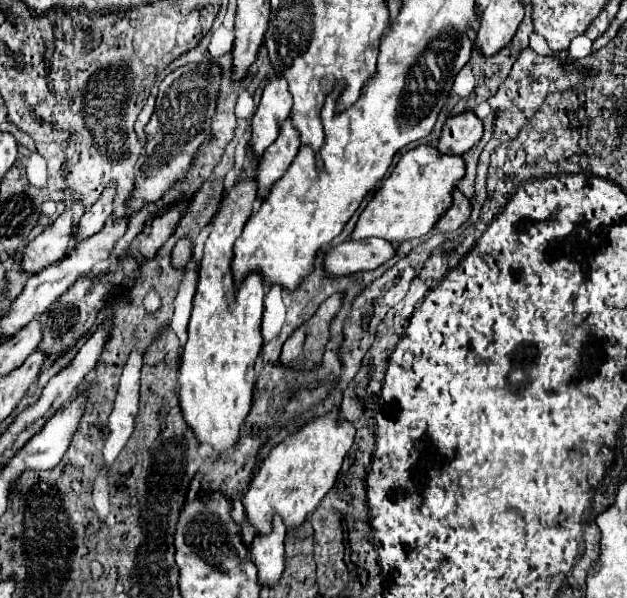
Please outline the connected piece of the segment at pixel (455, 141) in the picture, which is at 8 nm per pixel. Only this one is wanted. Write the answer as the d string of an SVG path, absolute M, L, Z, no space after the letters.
M464 112L450 116L442 128L442 136L438 140L438 150L442 154L466 154L484 134L482 120L474 112Z

